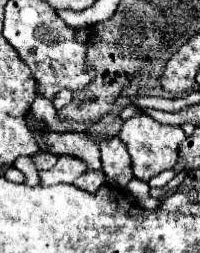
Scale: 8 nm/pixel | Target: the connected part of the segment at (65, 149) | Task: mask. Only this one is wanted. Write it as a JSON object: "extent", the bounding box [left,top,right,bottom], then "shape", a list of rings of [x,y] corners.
{"extent":[35,133,101,171],"shape":[[[35,133],[35,141],[41,149],[53,153],[53,155],[73,155],[87,163],[91,171],[101,171],[101,159],[99,159],[99,147],[93,137],[87,133]]]}

